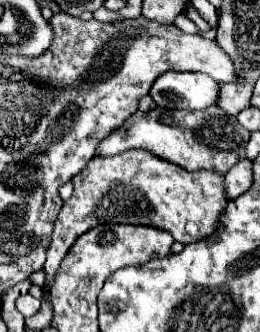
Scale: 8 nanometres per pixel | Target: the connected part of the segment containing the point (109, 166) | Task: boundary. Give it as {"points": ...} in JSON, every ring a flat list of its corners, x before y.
{"points":[[131,150,123,152,121,156,93,156,91,162,77,174,73,182,73,196,63,202,63,208,59,210,57,222,53,226,51,234,51,246,47,248,47,262,43,264,43,270,47,274,47,280,55,278,55,272,71,248,71,244,85,234,89,228,97,224,143,224,143,226,157,226,161,230,171,232,171,236,181,242,181,244,191,244,197,240,203,240,209,236,215,226,219,224,219,216,227,206,227,196,225,196,225,178,221,174,209,172,209,170,199,170,199,172,187,172,171,162,163,162,151,152,143,150]]}

